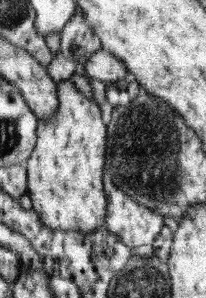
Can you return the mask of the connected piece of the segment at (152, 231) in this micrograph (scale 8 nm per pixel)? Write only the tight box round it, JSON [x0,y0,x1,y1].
[104,172,164,250]

